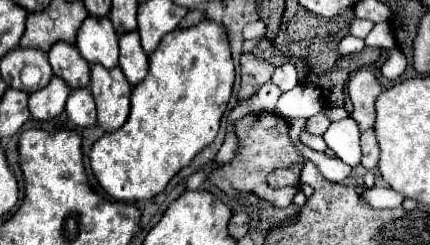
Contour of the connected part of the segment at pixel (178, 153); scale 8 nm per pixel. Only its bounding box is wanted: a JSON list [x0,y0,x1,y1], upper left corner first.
[89,19,235,203]

